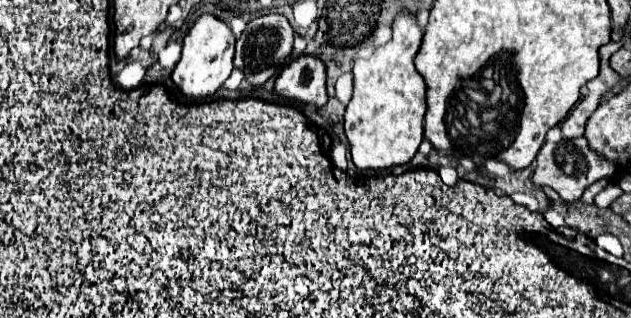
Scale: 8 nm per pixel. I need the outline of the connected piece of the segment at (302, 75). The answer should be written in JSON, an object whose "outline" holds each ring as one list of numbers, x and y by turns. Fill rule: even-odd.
{"outline":[[302,55,290,61,276,79,276,93,280,97,314,103,316,107,326,105,326,65,320,57]]}

